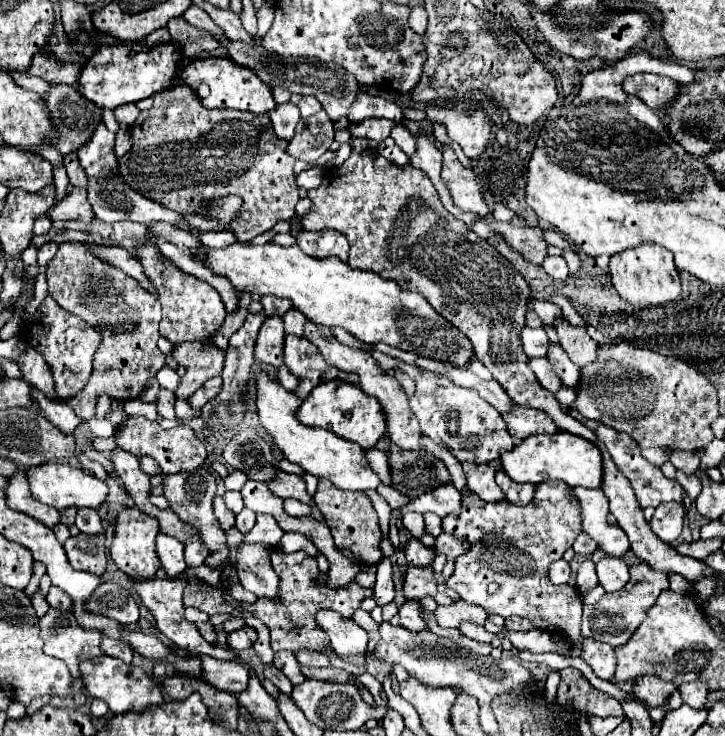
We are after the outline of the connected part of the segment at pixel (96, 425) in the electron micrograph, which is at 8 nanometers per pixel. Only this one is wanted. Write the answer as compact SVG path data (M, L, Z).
M91 419L89 427L91 427L95 437L111 437L115 433L113 425L109 421L105 421L105 419Z

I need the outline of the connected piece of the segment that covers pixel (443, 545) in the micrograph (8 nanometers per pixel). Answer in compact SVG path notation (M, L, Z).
M441 533L437 539L435 539L435 553L443 553L445 557L449 557L449 559L455 559L455 557L459 557L461 553L465 553L467 551L467 543L463 543L463 541L459 541L457 537L453 537L453 535L449 535L449 533Z

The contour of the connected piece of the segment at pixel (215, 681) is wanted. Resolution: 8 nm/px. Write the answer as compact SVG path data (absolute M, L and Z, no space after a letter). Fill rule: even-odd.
M199 655L195 659L199 659L199 663L203 667L203 675L199 675L199 679L207 681L215 689L239 693L247 687L249 673L253 669L251 665L239 665L235 661L217 661L207 655L203 655L203 657Z

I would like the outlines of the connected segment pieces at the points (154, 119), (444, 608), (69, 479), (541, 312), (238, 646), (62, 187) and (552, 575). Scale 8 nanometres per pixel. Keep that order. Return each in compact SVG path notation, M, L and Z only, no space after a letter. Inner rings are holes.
M177 83L173 89L167 89L163 93L157 93L153 97L153 107L141 111L141 115L135 119L133 127L131 127L131 139L133 139L133 147L131 151L127 151L121 159L119 159L119 173L121 179L135 191L139 191L139 195L161 203L167 209L173 209L181 215L191 215L191 213L199 213L201 217L211 219L211 213L207 211L209 203L215 199L221 199L225 195L239 195L243 199L243 207L237 213L237 217L231 223L225 223L225 229L231 231L239 241L247 241L253 239L257 235L261 235L263 231L269 231L277 221L285 219L291 221L295 215L295 205L299 201L299 191L295 185L295 173L293 173L293 163L295 159L291 159L291 155L287 155L287 141L285 139L275 139L275 133L271 131L271 121L267 119L267 115L251 115L249 111L207 111L207 107L203 107L203 103L199 103L199 99L195 99L195 91L191 91L191 87L187 87L185 83Z
M455 601L451 605L439 605L435 611L435 619L445 629L459 629L459 625L463 621L473 621L473 623L485 625L487 613L477 605L469 605L465 601Z
M43 463L43 467L31 467L25 473L27 473L31 495L35 495L37 501L47 503L55 509L65 509L73 505L79 509L83 507L99 509L99 505L105 501L105 495L107 495L107 485L103 481L69 463Z
M531 301L531 307L535 309L535 313L539 315L539 319L543 321L545 327L555 329L555 323L563 317L561 307L557 307L555 303L547 303L547 301Z
M245 625L245 627L241 627L239 631L229 633L227 643L229 643L229 647L231 647L233 651L241 651L241 649L251 647L251 645L255 643L255 639L257 639L257 631L255 631L253 627Z
M64 164L53 166L53 178L56 187L55 203L57 203L57 201L61 201L61 197L65 197L65 191L69 184Z
M559 559L555 561L551 567L549 567L549 579L555 583L555 585L561 585L561 583L567 583L571 577L571 567L567 561Z

